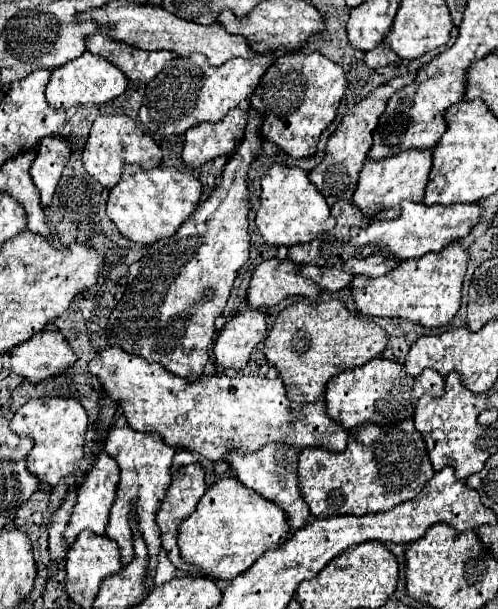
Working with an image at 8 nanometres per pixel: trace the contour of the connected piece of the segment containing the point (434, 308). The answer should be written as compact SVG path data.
M457 240L447 244L441 252L425 254L415 262L401 262L391 272L381 278L353 276L351 290L355 306L367 316L389 316L407 318L423 326L445 326L457 314L461 306L461 284L465 268L469 262L469 250L465 250Z

